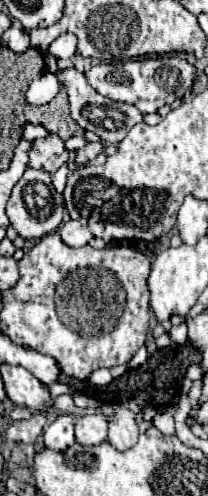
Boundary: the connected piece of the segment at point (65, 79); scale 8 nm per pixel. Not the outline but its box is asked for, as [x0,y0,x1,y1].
[55,68,143,144]

